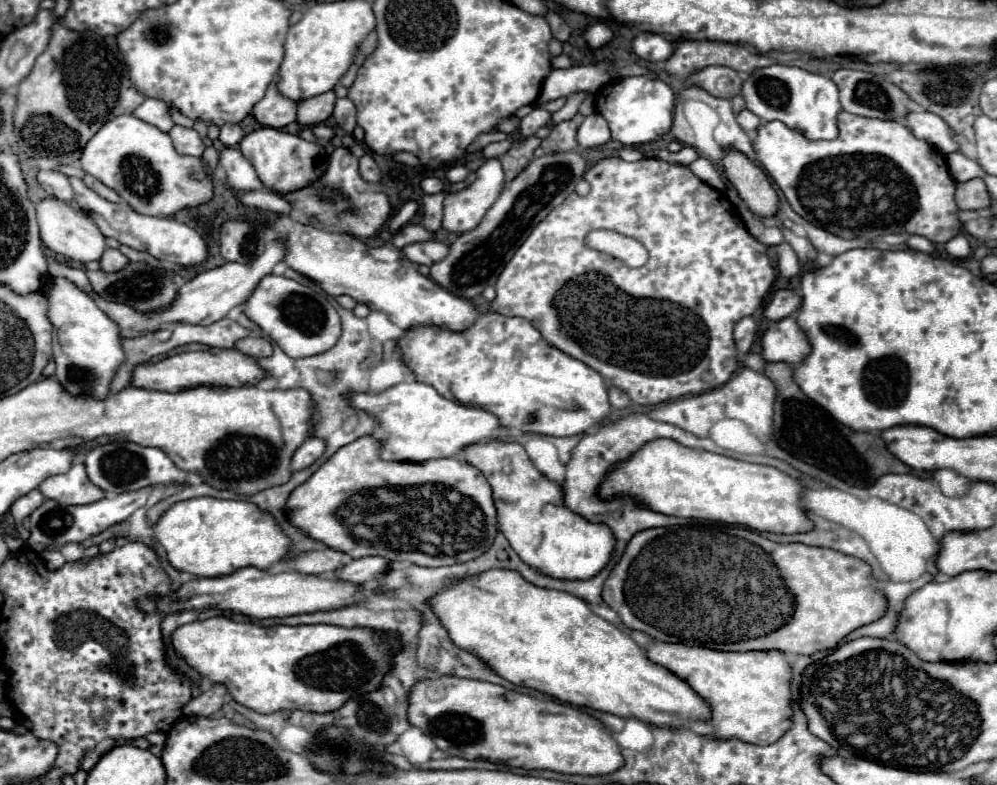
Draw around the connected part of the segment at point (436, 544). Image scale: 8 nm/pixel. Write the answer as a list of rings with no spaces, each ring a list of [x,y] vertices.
[[[371,435],[341,447],[309,481],[291,493],[287,501],[291,523],[327,547],[345,551],[353,559],[381,555],[389,557],[389,561],[411,561],[421,567],[443,567],[477,559],[489,551],[495,535],[499,533],[497,509],[493,503],[491,485],[477,467],[455,457],[425,463],[383,461],[379,457],[379,449],[381,441]]]

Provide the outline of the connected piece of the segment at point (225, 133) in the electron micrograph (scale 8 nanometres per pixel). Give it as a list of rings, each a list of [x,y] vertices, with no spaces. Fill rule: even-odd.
[[[225,123],[225,125],[221,127],[219,141],[221,141],[223,145],[233,147],[233,145],[237,145],[237,143],[243,139],[243,135],[245,135],[245,131],[243,131],[243,127],[241,127],[241,125],[235,125],[235,123]]]

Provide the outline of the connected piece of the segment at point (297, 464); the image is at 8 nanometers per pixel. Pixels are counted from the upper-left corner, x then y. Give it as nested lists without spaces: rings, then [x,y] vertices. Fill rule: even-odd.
[[[309,437],[293,455],[293,471],[311,467],[325,453],[325,441],[319,437]]]

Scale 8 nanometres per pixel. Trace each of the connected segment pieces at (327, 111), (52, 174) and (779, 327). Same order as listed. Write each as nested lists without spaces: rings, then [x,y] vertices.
[[[327,91],[327,93],[321,93],[317,97],[305,99],[297,109],[297,121],[303,127],[313,127],[313,125],[325,121],[333,113],[335,99],[337,99],[335,91]]]
[[[39,171],[37,175],[41,187],[51,195],[61,201],[71,201],[73,199],[73,189],[67,181],[67,177],[59,171]]]
[[[785,317],[773,323],[761,339],[763,357],[767,361],[801,363],[811,353],[811,341],[807,333],[797,325],[795,317]]]

